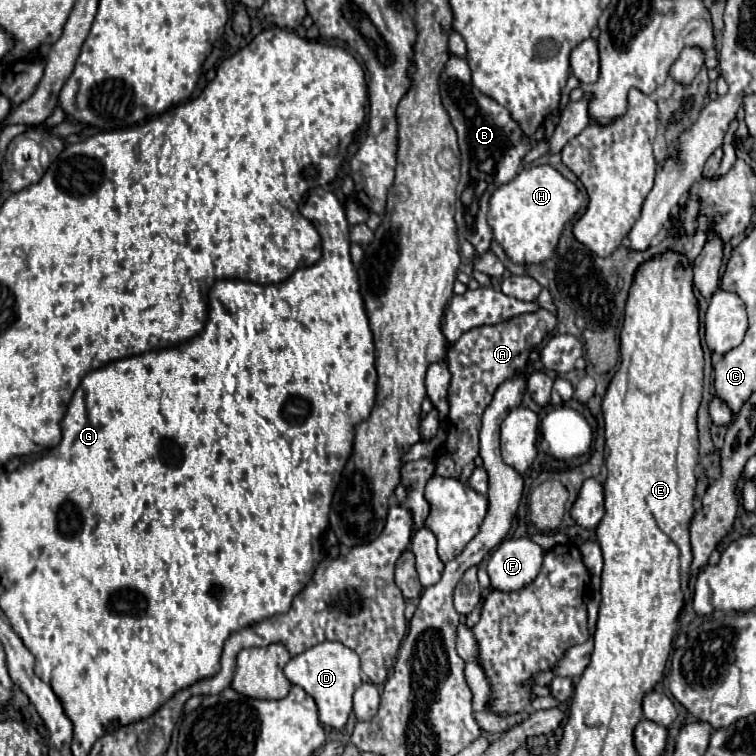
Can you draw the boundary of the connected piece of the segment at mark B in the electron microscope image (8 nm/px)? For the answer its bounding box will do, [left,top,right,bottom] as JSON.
[439,53,529,255]

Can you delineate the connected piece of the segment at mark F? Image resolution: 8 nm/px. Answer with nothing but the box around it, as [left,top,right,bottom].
[487,539,545,591]

